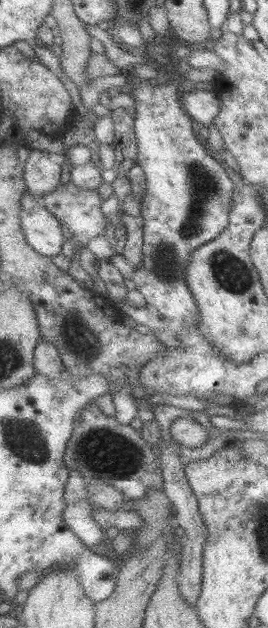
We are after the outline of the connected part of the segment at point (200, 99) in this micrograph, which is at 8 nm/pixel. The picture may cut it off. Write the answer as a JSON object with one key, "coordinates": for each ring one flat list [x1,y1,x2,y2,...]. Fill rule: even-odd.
{"coordinates":[[189,88,182,92,181,101,196,126,209,127,220,113,221,102,215,91]]}

